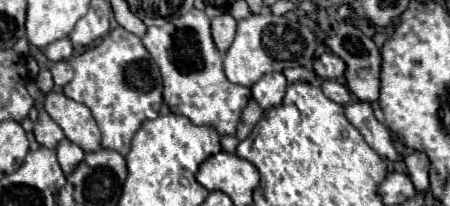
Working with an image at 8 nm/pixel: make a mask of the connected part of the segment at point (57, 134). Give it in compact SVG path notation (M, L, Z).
M45 111L39 113L39 119L35 123L33 133L35 133L37 143L43 145L43 147L49 147L49 149L55 149L57 143L65 137L65 133L61 131L61 127Z

